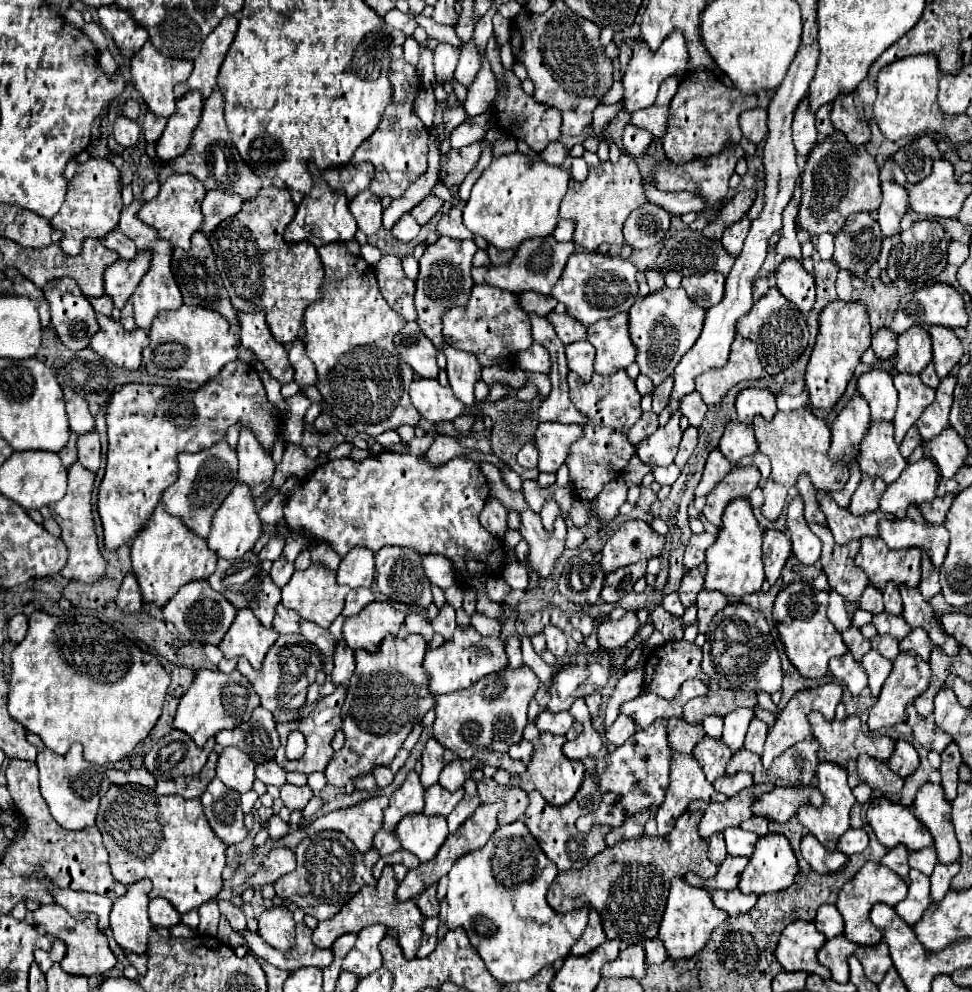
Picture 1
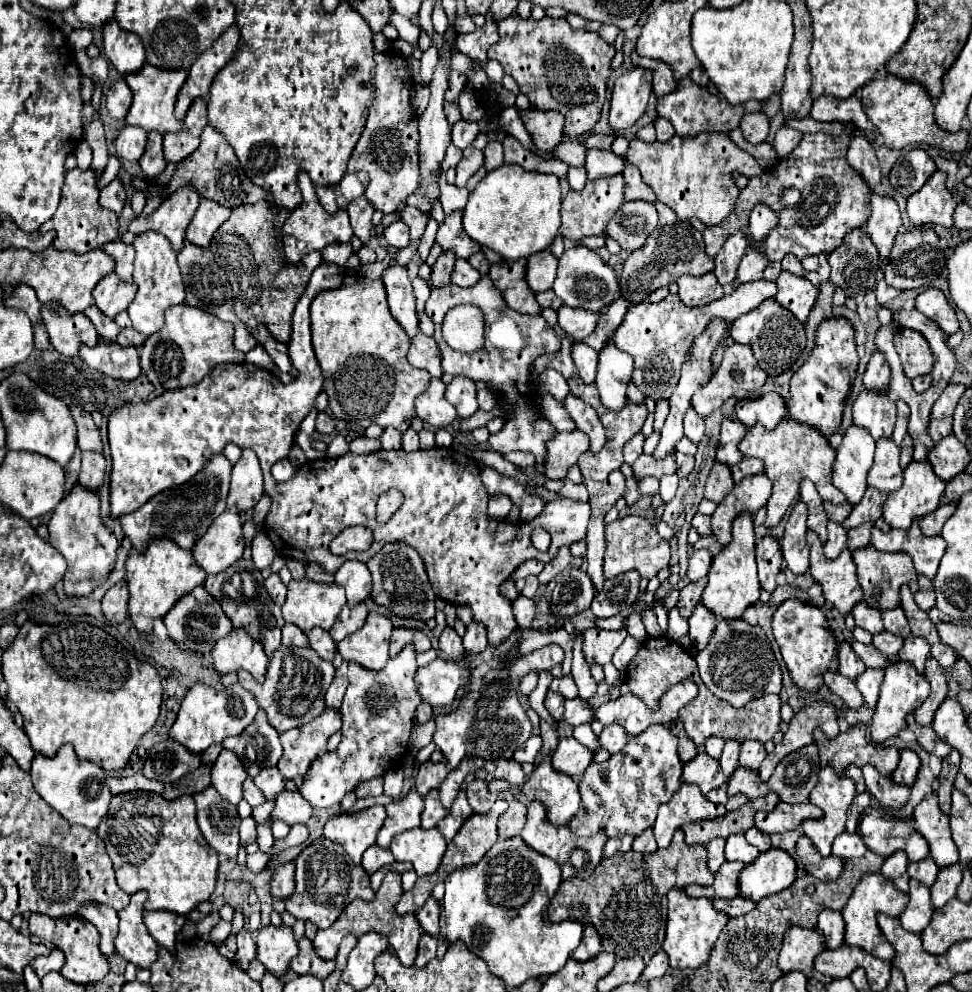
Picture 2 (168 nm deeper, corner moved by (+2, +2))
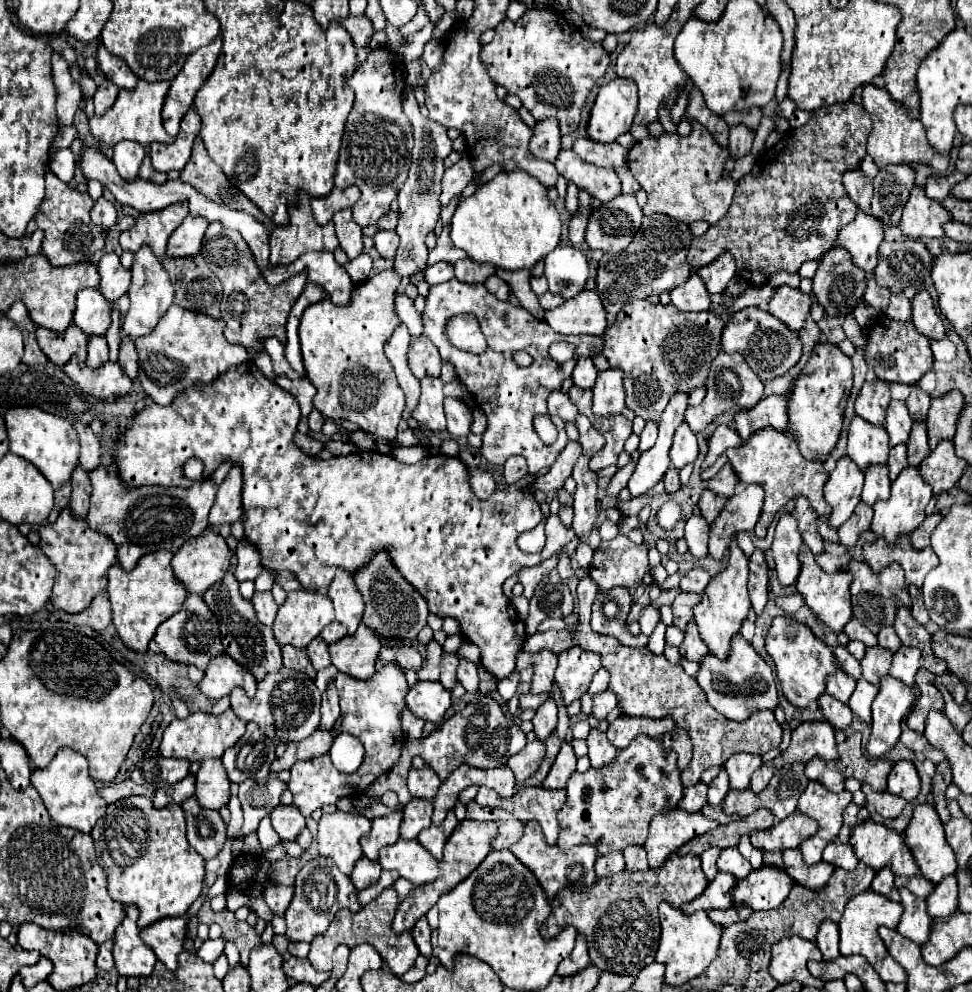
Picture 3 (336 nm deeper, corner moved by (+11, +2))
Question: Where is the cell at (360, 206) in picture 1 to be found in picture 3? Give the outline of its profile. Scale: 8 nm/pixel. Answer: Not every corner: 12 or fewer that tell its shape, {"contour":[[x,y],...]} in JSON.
{"contour":[[350,209],[334,213],[336,235],[348,259],[362,253],[362,229]]}

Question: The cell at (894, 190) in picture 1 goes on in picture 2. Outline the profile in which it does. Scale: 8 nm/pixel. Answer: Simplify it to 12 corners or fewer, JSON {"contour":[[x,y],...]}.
{"contour":[[871,195],[865,233],[889,257],[901,227],[891,197]]}

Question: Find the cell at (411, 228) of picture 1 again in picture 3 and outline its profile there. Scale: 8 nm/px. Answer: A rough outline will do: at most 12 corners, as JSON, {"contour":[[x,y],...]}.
{"contour":[[378,231],[374,245],[382,257],[394,257],[396,231]]}

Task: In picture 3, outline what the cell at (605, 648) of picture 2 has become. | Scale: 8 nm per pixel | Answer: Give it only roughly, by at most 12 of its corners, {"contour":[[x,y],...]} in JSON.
{"contour":[[594,651],[558,655],[556,681],[564,703],[580,699],[600,669]]}

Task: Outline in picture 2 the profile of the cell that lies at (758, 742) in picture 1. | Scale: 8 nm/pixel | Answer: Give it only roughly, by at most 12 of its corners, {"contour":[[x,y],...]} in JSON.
{"contour":[[741,743],[741,767],[759,771],[765,757],[763,743]]}

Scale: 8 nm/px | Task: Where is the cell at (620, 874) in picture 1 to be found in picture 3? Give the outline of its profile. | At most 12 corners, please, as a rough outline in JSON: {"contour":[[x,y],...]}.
{"contour":[[698,855],[564,887],[540,925],[572,925],[590,961],[638,975],[654,961],[658,905],[708,885]]}

